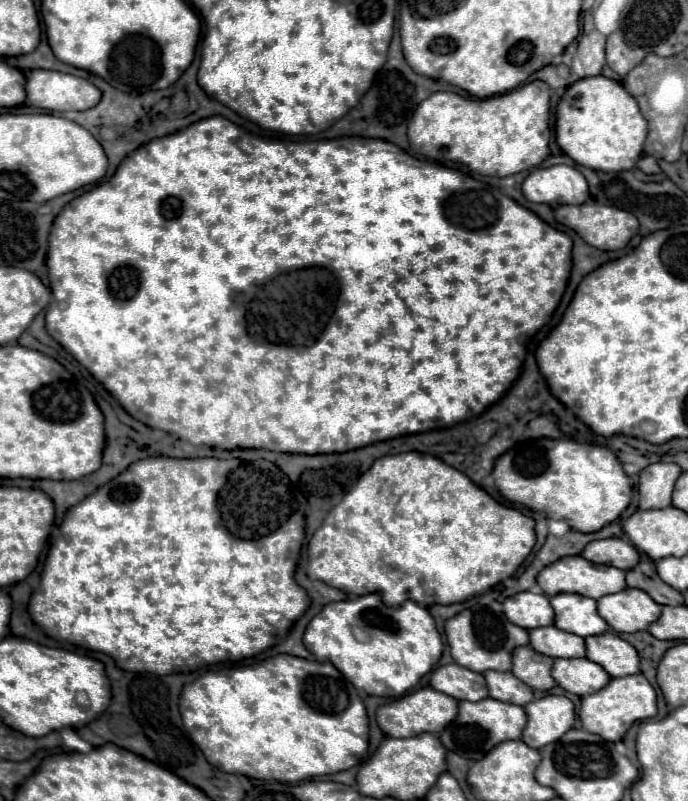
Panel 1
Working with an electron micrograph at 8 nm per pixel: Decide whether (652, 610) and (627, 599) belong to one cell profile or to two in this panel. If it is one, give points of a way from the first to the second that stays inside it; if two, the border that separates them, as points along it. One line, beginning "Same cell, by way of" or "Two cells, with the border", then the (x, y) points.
Same cell, by way of (634, 608)

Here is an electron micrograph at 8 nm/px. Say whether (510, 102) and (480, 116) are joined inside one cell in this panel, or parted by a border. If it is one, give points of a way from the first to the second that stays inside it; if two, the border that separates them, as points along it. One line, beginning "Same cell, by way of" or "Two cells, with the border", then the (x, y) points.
Same cell, by way of (493, 104)

